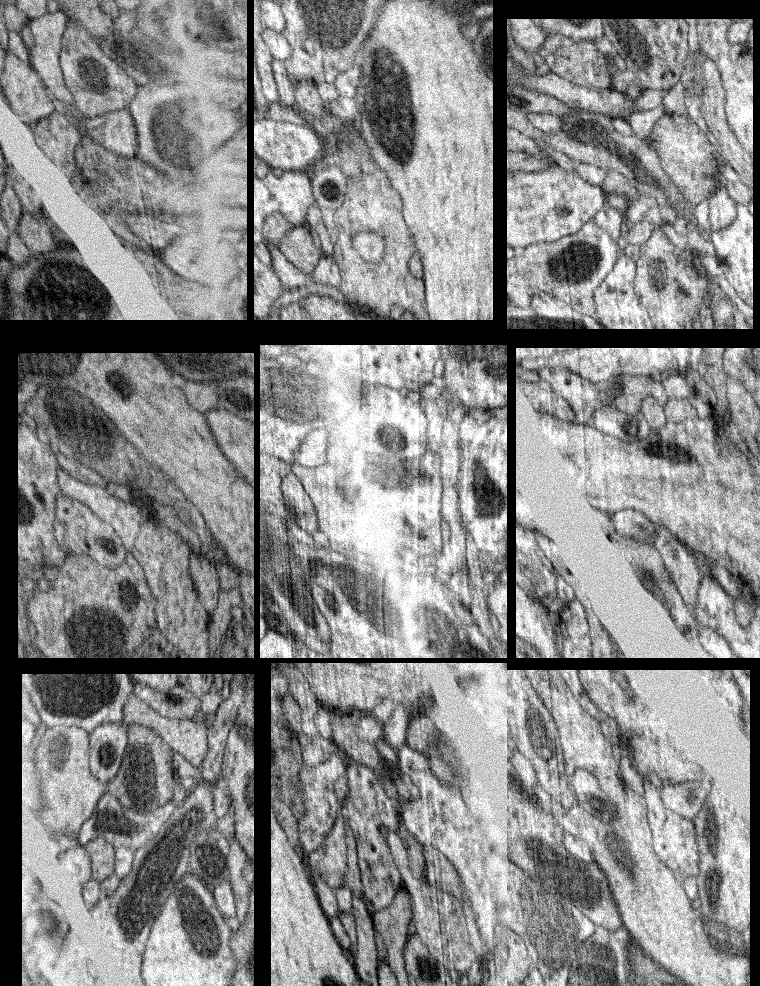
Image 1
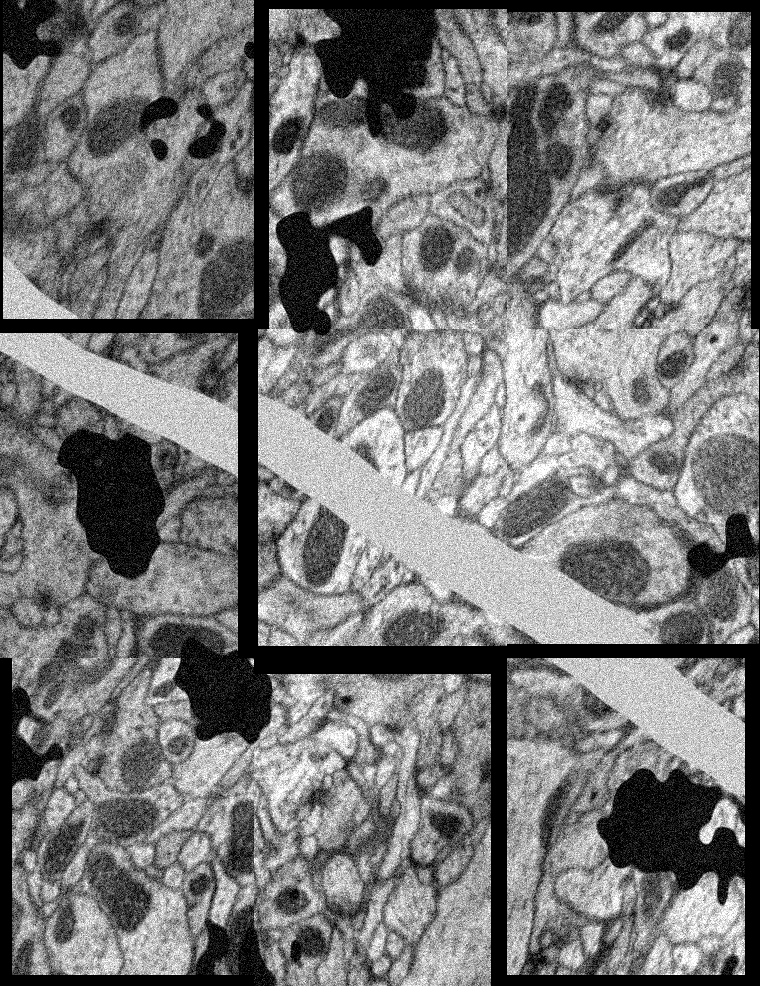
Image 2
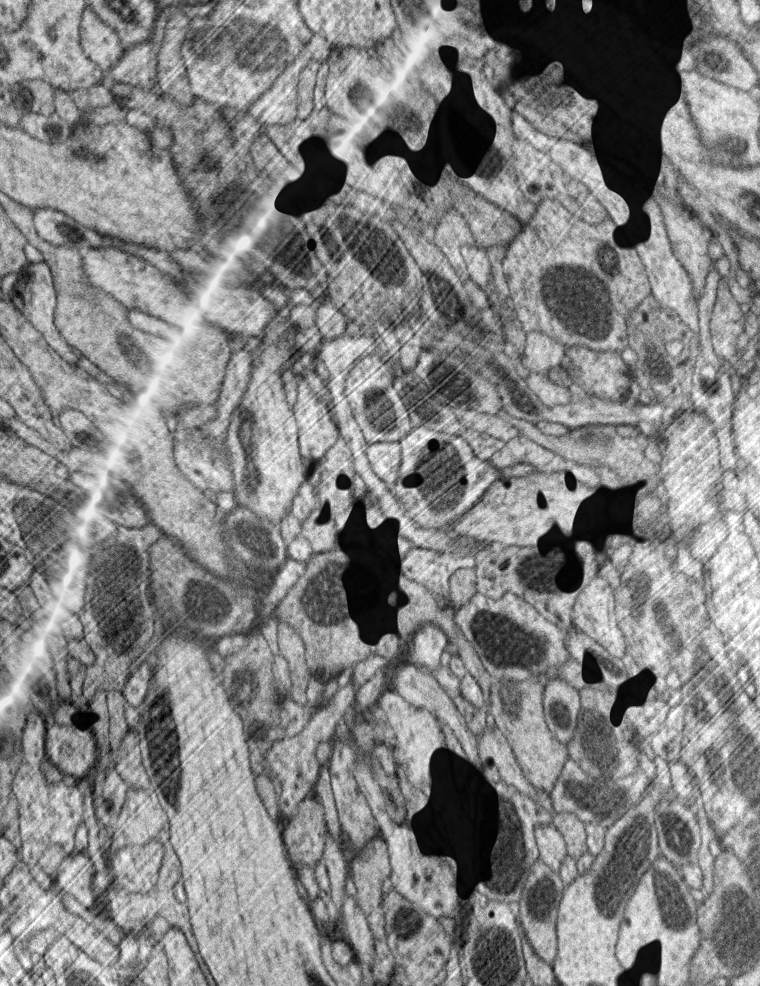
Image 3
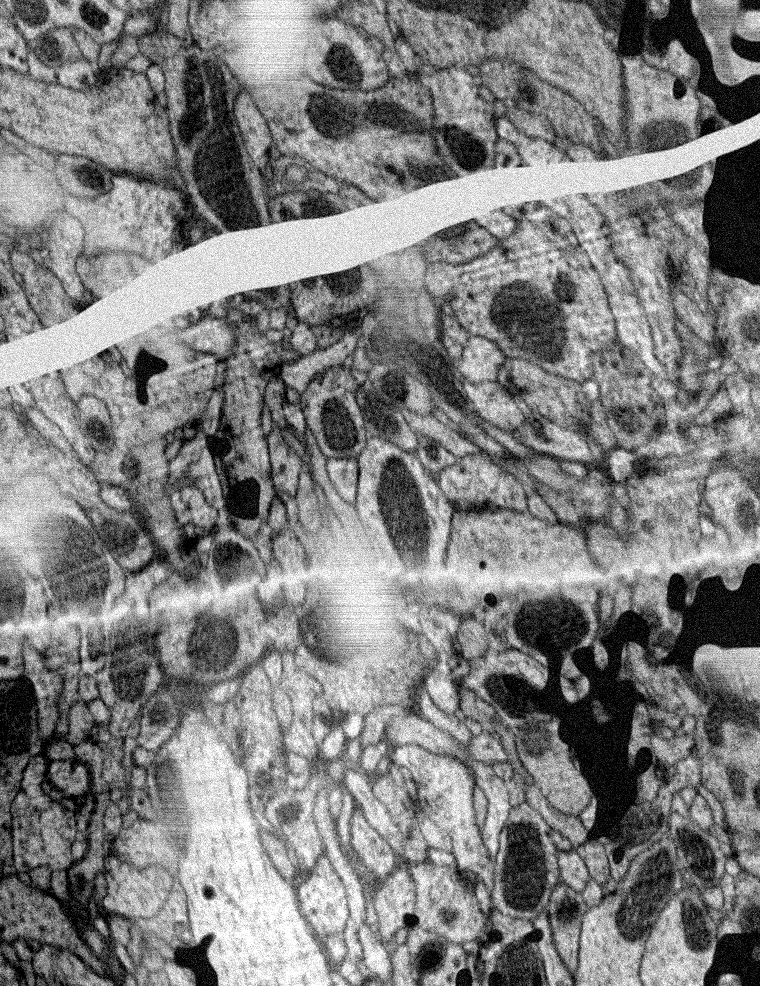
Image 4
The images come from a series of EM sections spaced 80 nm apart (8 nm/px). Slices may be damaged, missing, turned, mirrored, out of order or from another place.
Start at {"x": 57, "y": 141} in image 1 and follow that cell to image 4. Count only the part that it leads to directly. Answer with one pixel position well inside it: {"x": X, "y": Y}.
{"x": 309, "y": 513}

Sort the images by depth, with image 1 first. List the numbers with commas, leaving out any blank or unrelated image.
1, 3, 4, 2

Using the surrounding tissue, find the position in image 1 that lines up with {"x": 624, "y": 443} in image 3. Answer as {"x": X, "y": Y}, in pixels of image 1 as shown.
{"x": 613, "y": 135}

